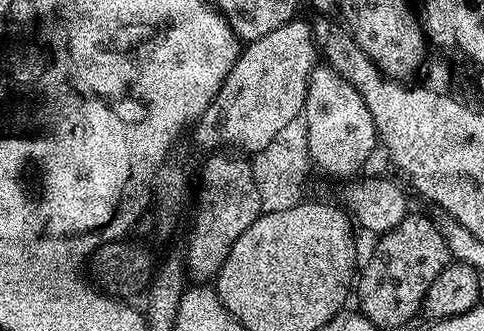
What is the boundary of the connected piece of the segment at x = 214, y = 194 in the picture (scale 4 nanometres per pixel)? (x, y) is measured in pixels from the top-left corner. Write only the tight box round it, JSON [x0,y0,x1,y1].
[184,154,261,282]

